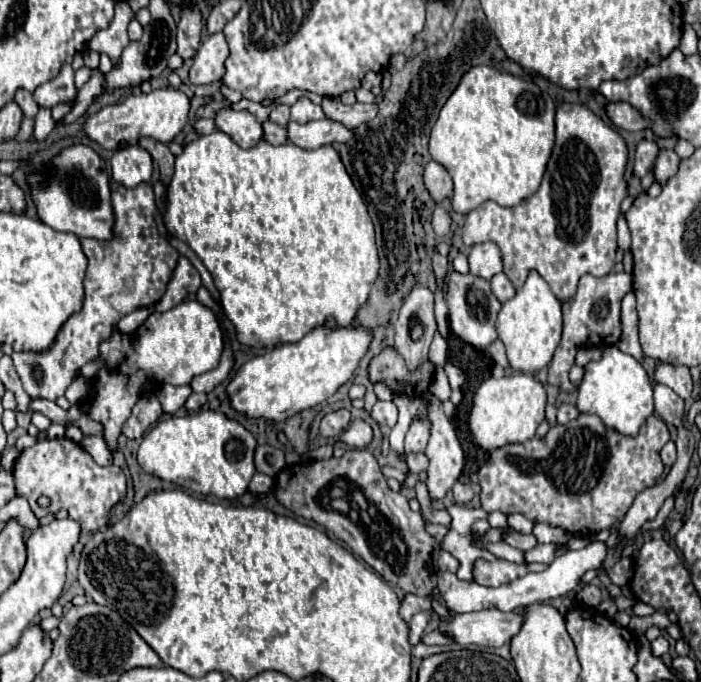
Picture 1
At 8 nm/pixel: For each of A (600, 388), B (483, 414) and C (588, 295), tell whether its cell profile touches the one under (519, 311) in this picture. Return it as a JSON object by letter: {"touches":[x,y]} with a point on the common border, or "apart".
{"A":"apart","B":{"touches":[524,372]},"C":{"touches":[560,335]}}

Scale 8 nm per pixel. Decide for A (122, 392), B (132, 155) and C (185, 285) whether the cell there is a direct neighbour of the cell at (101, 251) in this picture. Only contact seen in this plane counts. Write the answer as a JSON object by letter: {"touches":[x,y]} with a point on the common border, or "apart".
{"A":{"touches":[102,342]},"B":{"touches":[134,186]},"C":{"touches":[169,281]}}

